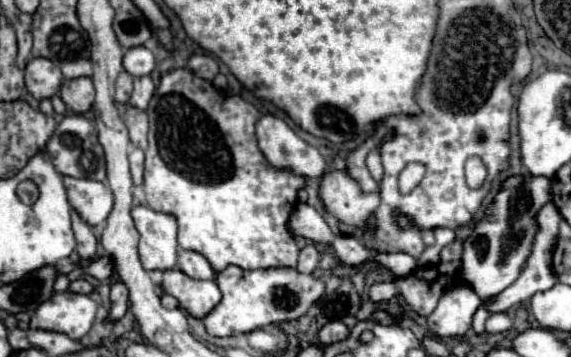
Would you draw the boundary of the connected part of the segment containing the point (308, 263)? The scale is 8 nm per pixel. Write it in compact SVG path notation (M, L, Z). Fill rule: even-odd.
M306 246L304 250L300 250L300 258L298 258L298 266L296 270L302 272L302 274L312 274L318 266L318 260L320 260L320 254L316 250L316 246Z

